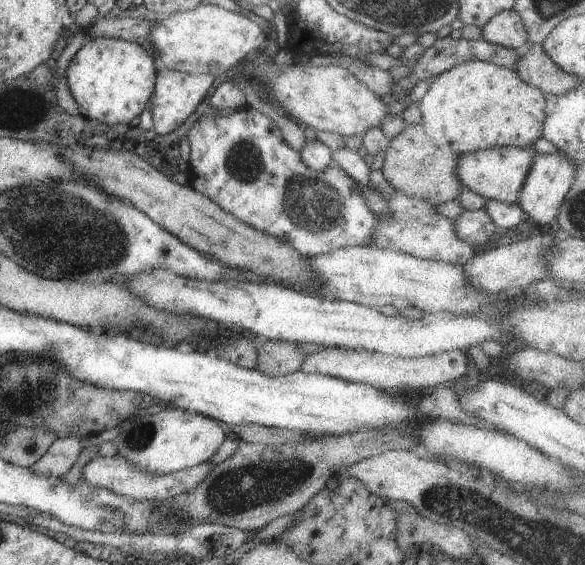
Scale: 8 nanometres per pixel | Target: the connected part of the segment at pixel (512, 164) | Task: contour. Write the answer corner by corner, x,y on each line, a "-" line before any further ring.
533,145
521,147
493,146
485,150
477,150
461,155
461,160
457,164
457,176
459,176
463,187
471,188
473,192
485,196
487,200
514,204
518,200
519,192
523,188
525,178
537,155

